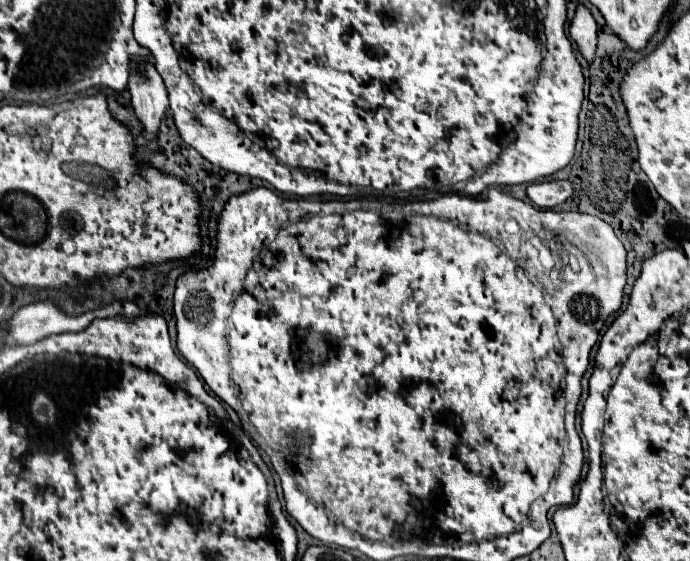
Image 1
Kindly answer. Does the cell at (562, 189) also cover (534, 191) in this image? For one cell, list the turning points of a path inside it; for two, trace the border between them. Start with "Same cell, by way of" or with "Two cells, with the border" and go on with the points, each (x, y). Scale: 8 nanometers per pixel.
Same cell, by way of (548, 190)

